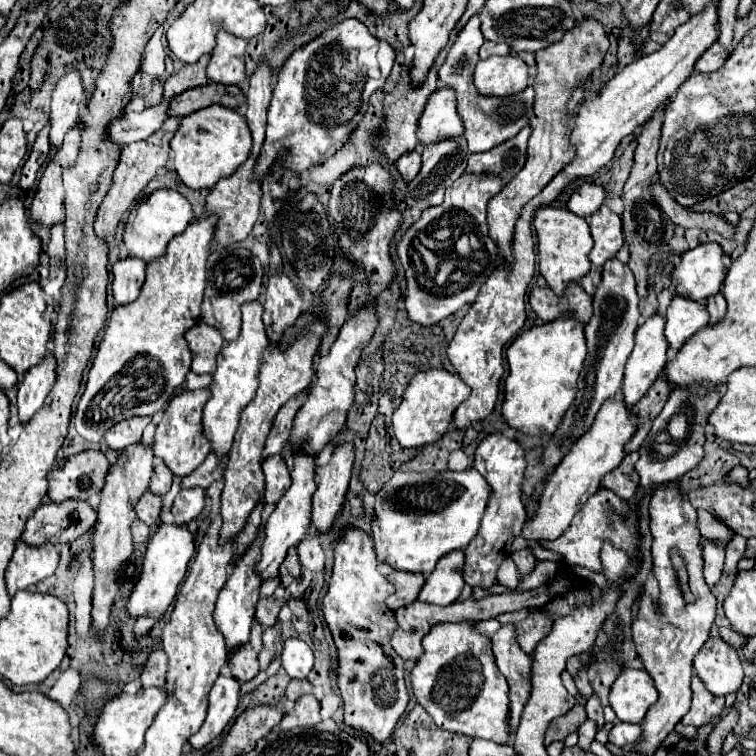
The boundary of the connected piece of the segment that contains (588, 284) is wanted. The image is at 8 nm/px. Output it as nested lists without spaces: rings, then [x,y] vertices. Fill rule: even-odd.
[[[591,268],[583,278],[581,278],[581,286],[585,288],[585,292],[587,294],[595,294],[595,288],[597,288],[597,284],[599,284],[599,280],[601,280],[601,272],[597,270],[597,268]]]

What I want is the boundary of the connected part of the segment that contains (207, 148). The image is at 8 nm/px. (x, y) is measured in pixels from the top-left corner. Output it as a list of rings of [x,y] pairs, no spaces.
[[[211,104],[199,112],[181,118],[179,130],[171,140],[173,164],[183,180],[193,190],[213,188],[221,178],[229,178],[251,152],[251,130],[241,114],[219,104]]]

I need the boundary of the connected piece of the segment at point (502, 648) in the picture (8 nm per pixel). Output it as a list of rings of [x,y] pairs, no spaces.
[[[505,624],[493,638],[493,654],[497,666],[509,684],[509,728],[511,736],[519,726],[523,708],[531,696],[531,656],[515,642],[513,624]]]

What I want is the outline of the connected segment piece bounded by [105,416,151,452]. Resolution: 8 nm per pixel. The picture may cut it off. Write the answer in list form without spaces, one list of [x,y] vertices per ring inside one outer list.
[[[135,416],[135,418],[129,418],[129,420],[123,420],[123,422],[115,424],[113,428],[109,428],[105,432],[107,446],[119,452],[119,450],[139,442],[141,434],[143,434],[143,430],[149,422],[151,422],[149,416]]]

